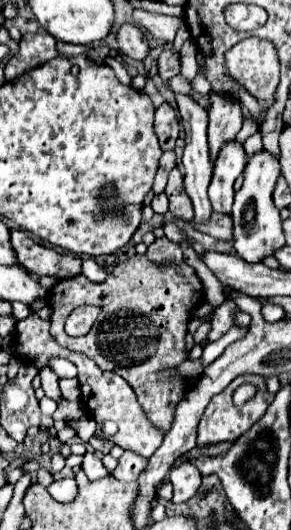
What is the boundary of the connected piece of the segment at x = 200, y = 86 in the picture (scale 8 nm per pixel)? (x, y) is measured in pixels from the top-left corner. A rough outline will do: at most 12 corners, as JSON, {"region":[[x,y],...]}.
{"region":[[199,70],[192,80],[195,92],[206,95],[212,88]]}

